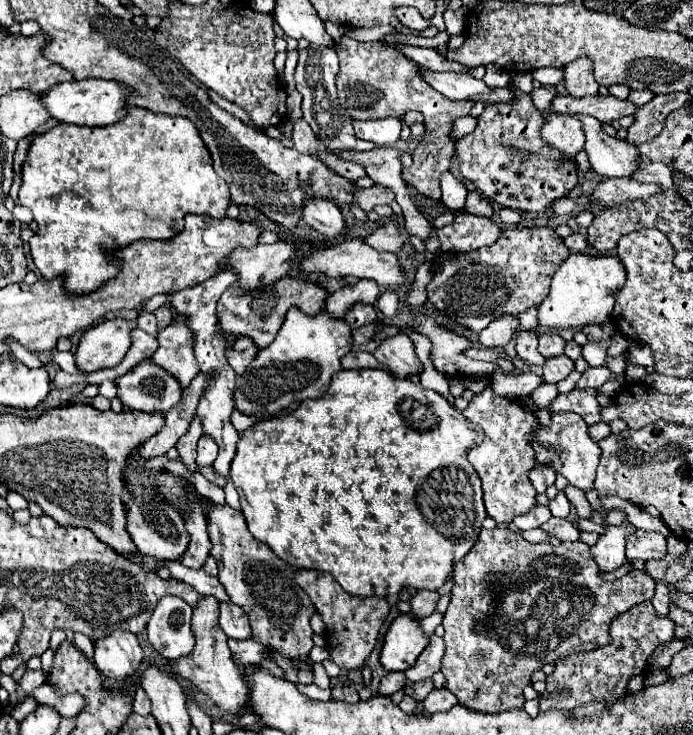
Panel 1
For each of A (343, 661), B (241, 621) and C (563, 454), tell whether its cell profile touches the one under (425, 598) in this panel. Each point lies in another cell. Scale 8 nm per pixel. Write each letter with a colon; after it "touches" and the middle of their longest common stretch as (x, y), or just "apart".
A: apart
B: apart
C: apart

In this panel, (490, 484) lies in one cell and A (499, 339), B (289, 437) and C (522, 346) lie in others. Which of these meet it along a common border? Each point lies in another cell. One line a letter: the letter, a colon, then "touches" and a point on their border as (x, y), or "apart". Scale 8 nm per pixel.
A: apart
B: touches (471, 463)
C: apart

